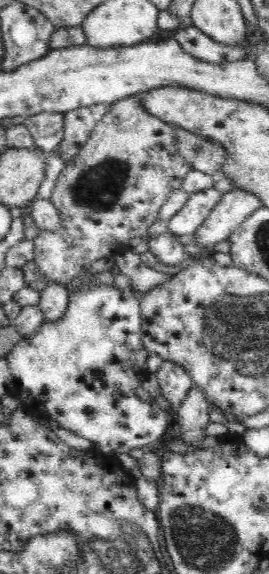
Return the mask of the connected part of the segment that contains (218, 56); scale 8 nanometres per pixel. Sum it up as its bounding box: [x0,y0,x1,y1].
[176,26,247,63]

